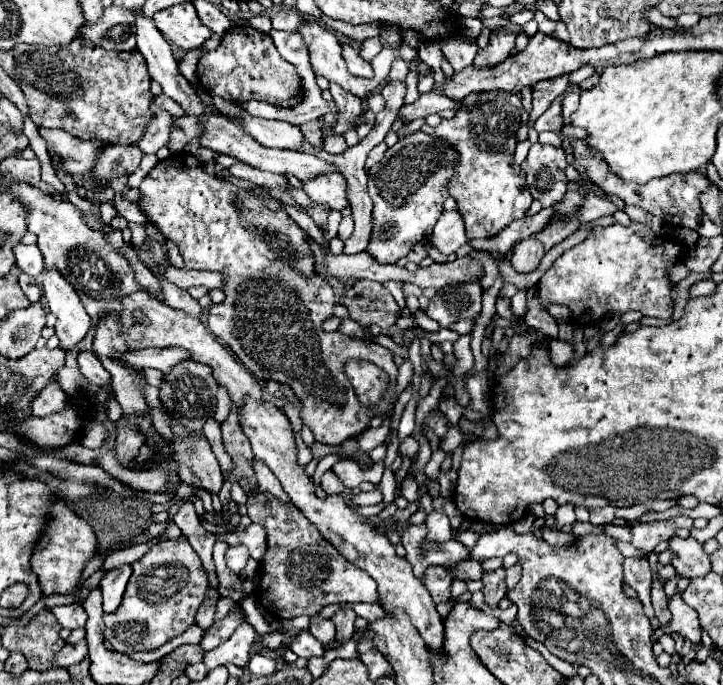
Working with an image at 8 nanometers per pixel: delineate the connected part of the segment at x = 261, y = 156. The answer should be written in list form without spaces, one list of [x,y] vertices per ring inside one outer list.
[[[213,112],[209,116],[205,116],[201,120],[201,124],[205,126],[205,134],[201,134],[201,146],[203,148],[211,148],[215,152],[221,152],[221,154],[227,154],[227,156],[233,156],[237,158],[239,162],[243,164],[249,164],[253,168],[259,168],[259,170],[269,170],[269,172],[275,172],[275,174],[293,174],[297,176],[299,180],[301,178],[313,178],[313,174],[329,174],[329,172],[335,172],[331,164],[315,158],[315,156],[309,156],[309,154],[301,154],[301,152],[295,152],[295,150],[277,150],[277,148],[265,148],[261,146],[259,142],[253,142],[253,138],[241,134],[241,130],[237,130],[235,124],[231,124],[225,116],[221,116],[219,112]]]

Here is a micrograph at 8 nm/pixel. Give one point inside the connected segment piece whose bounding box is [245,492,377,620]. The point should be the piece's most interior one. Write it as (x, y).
(300, 573)

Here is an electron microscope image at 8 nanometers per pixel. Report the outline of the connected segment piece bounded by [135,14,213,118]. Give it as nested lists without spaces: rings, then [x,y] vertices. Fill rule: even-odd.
[[[137,14],[137,22],[135,22],[135,28],[137,28],[137,50],[145,56],[147,60],[147,66],[149,66],[149,74],[153,80],[157,80],[161,86],[163,86],[163,92],[173,98],[185,114],[189,116],[197,116],[197,118],[203,118],[205,114],[213,112],[213,108],[209,108],[201,98],[199,94],[193,90],[193,86],[179,74],[177,70],[177,62],[173,58],[173,52],[171,52],[171,46],[169,42],[163,38],[163,34],[157,30],[157,26],[149,20],[149,18],[141,18],[141,14]]]

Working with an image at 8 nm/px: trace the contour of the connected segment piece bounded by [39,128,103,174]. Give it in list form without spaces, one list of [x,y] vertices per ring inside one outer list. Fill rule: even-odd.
[[[39,128],[39,134],[45,138],[49,150],[63,156],[63,170],[69,174],[91,172],[103,150],[101,140],[81,140],[65,130]]]

